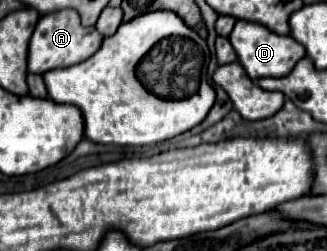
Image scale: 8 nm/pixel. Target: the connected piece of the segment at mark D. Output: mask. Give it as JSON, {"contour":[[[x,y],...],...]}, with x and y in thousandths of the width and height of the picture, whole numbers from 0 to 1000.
{"contour":[[[725,80],[700,159],[706,159],[706,175],[725,207],[725,231],[731,231],[737,263],[749,271],[749,287],[761,295],[768,319],[792,319],[792,311],[810,311],[810,303],[865,311],[933,223],[927,175],[914,175],[890,143],[853,143],[853,135],[829,127],[823,112],[804,112],[798,96],[755,88],[755,80]]]}

